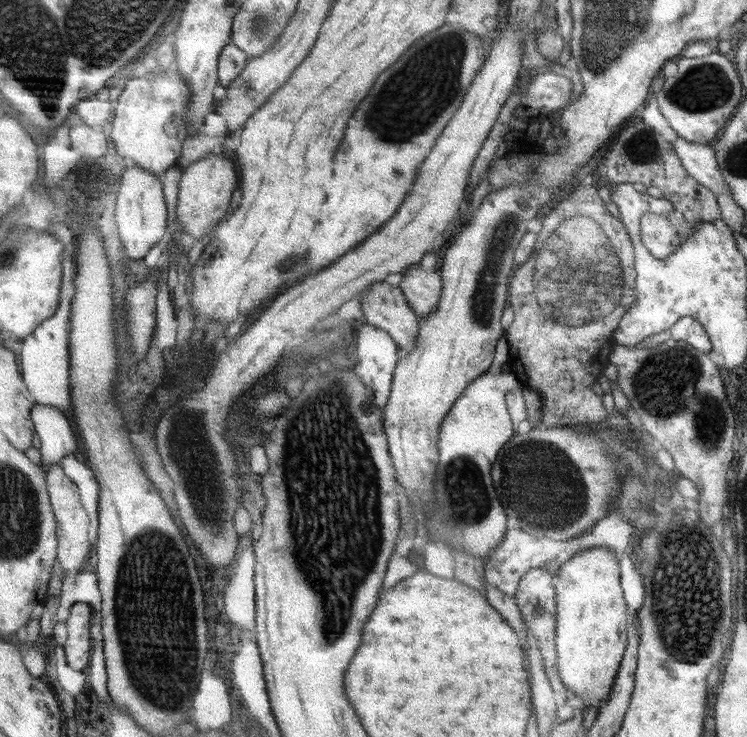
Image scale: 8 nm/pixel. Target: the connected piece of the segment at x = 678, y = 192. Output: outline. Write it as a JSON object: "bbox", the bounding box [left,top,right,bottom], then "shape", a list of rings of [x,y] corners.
{"bbox":[607,122,721,260],"shape":[[[635,122],[627,128],[623,128],[617,136],[617,140],[611,144],[607,152],[607,178],[609,184],[635,184],[641,182],[643,186],[655,186],[663,192],[663,198],[667,198],[673,204],[673,212],[669,214],[655,214],[645,212],[641,216],[641,232],[639,242],[645,244],[645,248],[651,252],[651,256],[663,260],[671,256],[685,238],[703,222],[713,222],[721,218],[721,208],[715,198],[715,194],[693,180],[687,170],[681,166],[681,160],[677,158],[673,144],[665,142],[653,128],[649,128],[643,122]]]}

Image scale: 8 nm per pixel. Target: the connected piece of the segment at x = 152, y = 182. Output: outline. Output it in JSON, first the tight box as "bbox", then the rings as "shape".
{"bbox":[117,164,167,262],"shape":[[[131,164],[125,170],[125,180],[121,182],[121,194],[119,194],[119,206],[117,206],[117,222],[123,236],[123,244],[127,248],[129,260],[141,262],[149,256],[149,252],[161,244],[167,232],[167,200],[165,200],[165,184],[161,176],[149,172],[143,166]]]}

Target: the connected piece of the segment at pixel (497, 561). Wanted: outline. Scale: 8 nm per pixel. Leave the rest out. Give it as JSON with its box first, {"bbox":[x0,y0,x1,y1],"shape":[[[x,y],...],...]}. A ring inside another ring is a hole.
{"bbox":[485,528,585,596],"shape":[[[523,528],[509,530],[505,542],[499,544],[497,550],[491,556],[487,556],[487,576],[485,576],[485,580],[495,584],[503,592],[507,592],[511,596],[517,596],[517,590],[519,590],[519,584],[521,584],[523,576],[527,572],[531,572],[531,570],[537,570],[545,562],[553,560],[557,556],[557,552],[563,550],[563,548],[569,548],[575,556],[585,550],[581,544],[575,544],[573,540],[569,540],[569,542],[555,542],[553,538],[537,538],[537,536],[529,534],[529,532],[525,532]]]}

